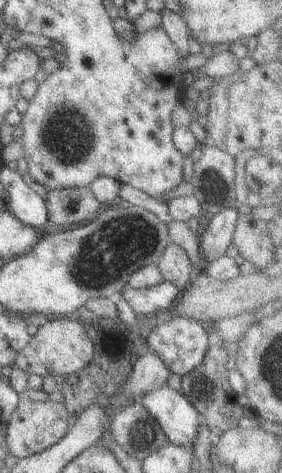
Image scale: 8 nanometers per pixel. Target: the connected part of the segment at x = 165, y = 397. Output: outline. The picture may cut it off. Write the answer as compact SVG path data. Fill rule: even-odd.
M168 385L145 392L139 404L157 422L170 444L192 448L197 426L200 426L197 410Z

